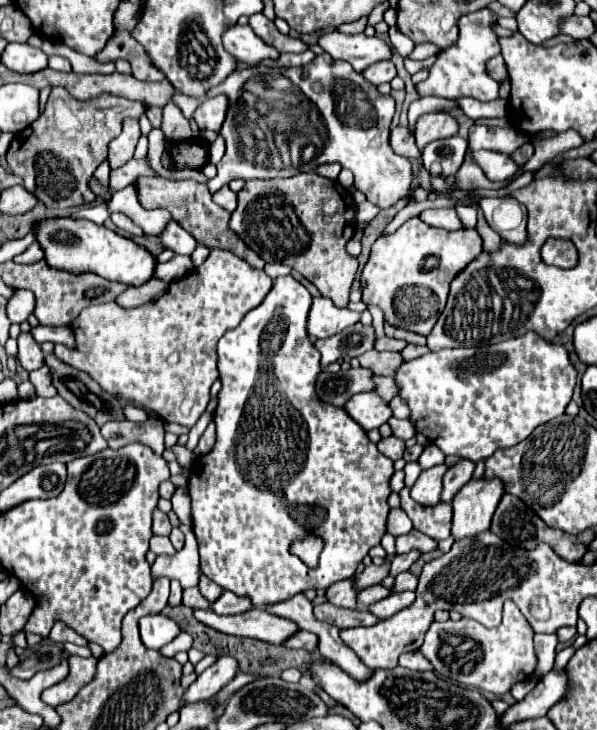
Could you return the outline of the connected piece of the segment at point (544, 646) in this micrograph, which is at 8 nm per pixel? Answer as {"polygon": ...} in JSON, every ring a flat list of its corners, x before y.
{"polygon":[[536,635,534,637,534,649,538,655,538,667,536,673,548,673,554,665,554,655,556,655,556,635]]}

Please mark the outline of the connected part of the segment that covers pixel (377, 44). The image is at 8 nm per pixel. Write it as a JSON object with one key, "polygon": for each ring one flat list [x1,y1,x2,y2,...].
{"polygon":[[336,29,330,33,322,33,318,39,318,45,334,59,348,61,358,73,376,61,390,59,392,55,390,45,386,45,378,37,366,37,364,33,344,35]]}

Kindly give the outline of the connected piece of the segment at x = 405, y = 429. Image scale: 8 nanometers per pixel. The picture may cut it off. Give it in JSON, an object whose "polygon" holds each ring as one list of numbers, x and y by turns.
{"polygon":[[392,417,388,425,392,427,392,433,394,433,396,437,404,437,404,439,414,437,414,427,412,427,412,425,408,425,408,421,402,421,402,419]]}

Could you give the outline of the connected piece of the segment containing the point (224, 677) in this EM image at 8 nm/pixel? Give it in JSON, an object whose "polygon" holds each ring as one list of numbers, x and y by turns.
{"polygon":[[220,657,212,667,198,675,198,679,184,691,182,705,206,701,214,697,234,675,238,673,238,663,232,657]]}

